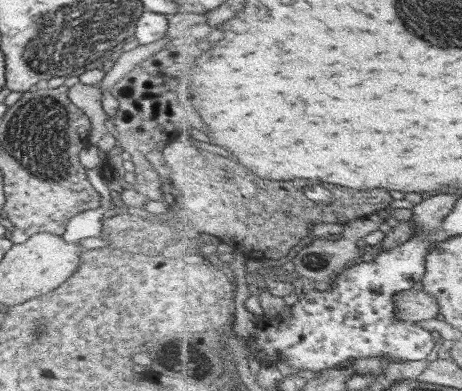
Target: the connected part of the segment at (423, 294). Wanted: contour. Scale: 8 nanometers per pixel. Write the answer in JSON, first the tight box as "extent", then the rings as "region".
{"extent":[396,290,442,323],"region":[[[405,290],[404,293],[396,295],[396,305],[399,310],[399,318],[413,323],[437,318],[442,313],[437,297],[426,290]]]}

